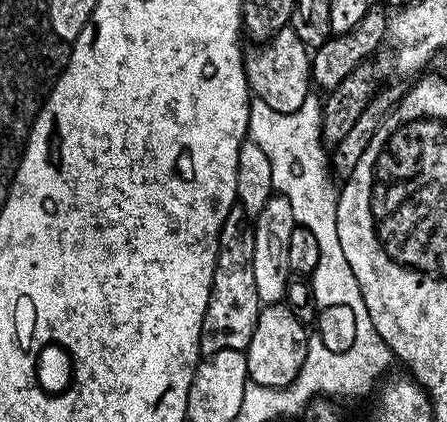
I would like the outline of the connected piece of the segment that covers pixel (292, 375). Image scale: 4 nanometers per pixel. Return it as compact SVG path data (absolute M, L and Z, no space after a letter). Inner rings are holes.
M284 303L262 305L258 310L256 331L252 331L252 339L244 350L248 363L250 381L263 384L264 387L288 387L296 379L304 367L307 326Z

